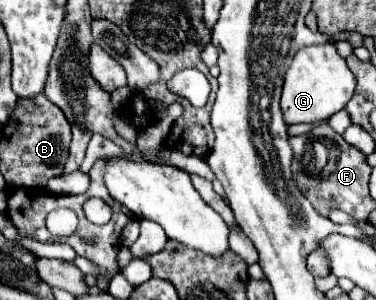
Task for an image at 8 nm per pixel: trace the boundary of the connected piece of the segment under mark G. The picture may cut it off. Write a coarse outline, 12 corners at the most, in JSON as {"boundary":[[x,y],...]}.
{"boundary":[[332,44],[296,52],[282,88],[286,124],[342,110],[354,74]]}

